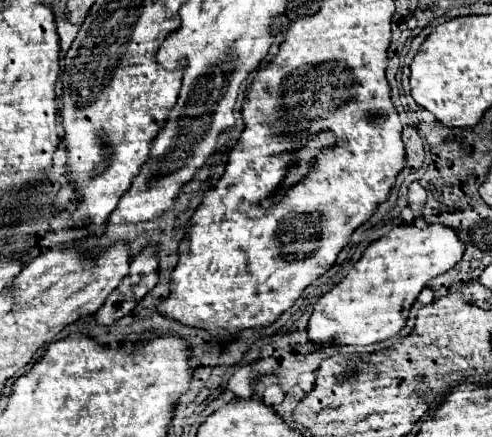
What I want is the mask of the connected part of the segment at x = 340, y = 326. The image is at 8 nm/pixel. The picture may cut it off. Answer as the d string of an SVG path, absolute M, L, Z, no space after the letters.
M441 224L425 226L417 230L415 226L397 226L381 240L367 246L361 260L351 268L351 272L329 292L325 293L315 302L313 314L307 324L309 342L317 346L331 346L331 344L351 344L351 346L367 346L375 342L383 342L393 338L407 322L409 310L417 300L419 292L427 286L427 282L449 268L453 268L465 254L463 242L459 242L457 232L445 228Z

